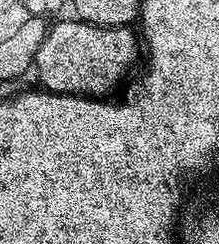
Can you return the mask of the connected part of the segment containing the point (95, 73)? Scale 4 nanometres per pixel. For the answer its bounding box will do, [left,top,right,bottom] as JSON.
[32,18,140,96]

